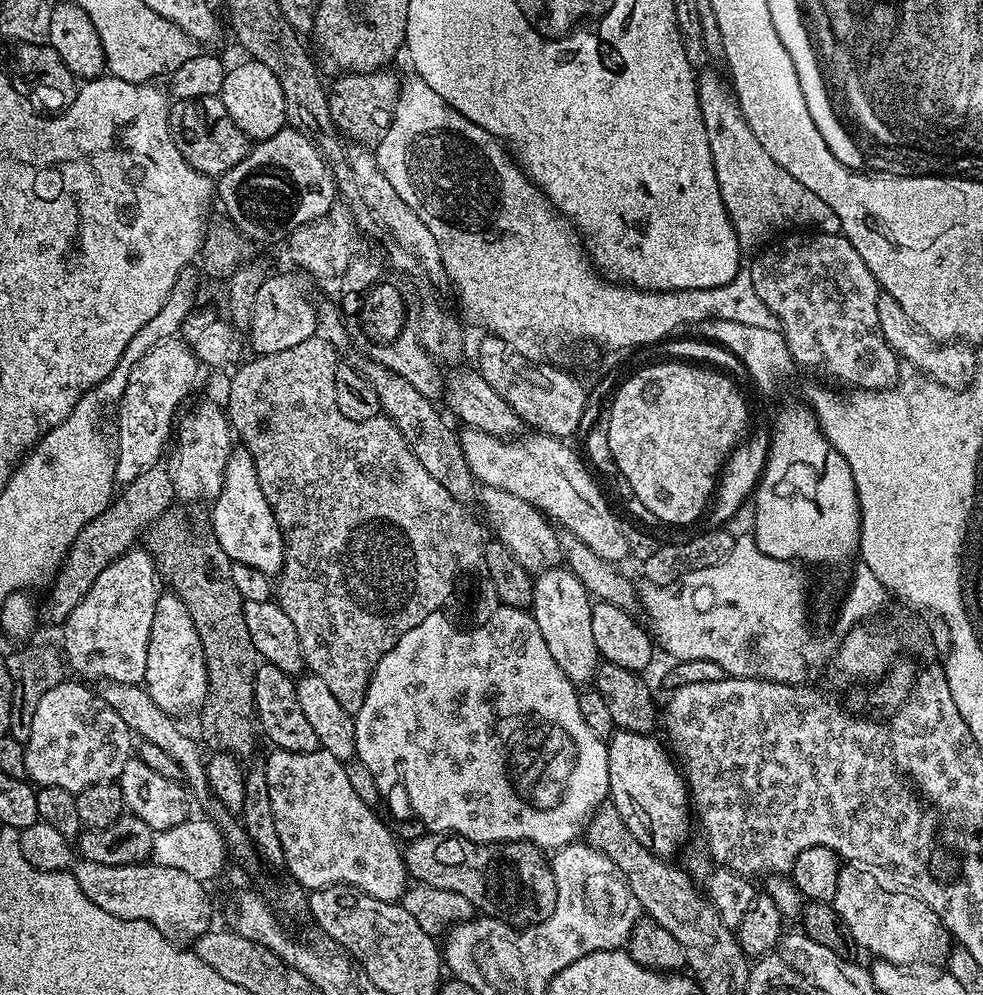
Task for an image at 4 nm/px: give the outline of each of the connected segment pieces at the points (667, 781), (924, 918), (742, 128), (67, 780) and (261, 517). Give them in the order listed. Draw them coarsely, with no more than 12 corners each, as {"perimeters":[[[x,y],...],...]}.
{"perimeters":[[[646,732],[608,746],[610,803],[630,834],[672,858],[690,789]],[[867,865],[840,869],[833,908],[877,959],[939,965],[950,933]],[[699,73],[718,190],[741,249],[838,214],[766,154],[731,83]],[[61,681],[23,744],[33,785],[119,779],[134,734],[90,686]],[[233,447],[211,535],[270,578],[284,535],[247,448]]]}

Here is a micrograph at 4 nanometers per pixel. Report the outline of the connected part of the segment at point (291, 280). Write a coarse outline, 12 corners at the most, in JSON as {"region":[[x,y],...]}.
{"region":[[268,274],[246,329],[257,356],[317,335],[303,282]]}

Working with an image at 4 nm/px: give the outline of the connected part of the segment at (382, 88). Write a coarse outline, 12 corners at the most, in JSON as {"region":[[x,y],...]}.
{"region":[[350,72],[327,89],[336,130],[375,146],[392,124],[401,77]]}

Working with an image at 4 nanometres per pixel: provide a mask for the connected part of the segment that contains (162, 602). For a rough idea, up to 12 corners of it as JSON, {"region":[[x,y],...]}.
{"region":[[156,600],[142,684],[169,714],[195,713],[208,679],[186,602]]}

